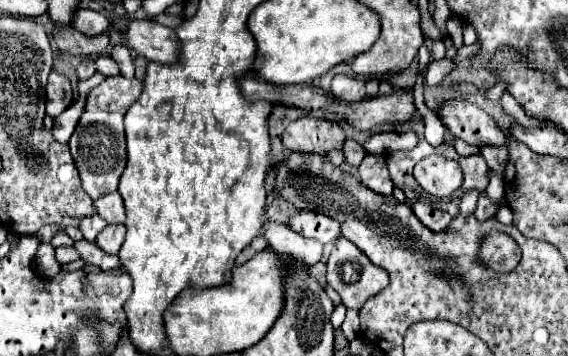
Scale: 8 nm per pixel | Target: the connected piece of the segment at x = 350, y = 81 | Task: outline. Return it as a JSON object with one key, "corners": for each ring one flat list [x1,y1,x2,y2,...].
{"corners":[[336,74,330,86,330,94,334,100,342,100,346,104,358,104,364,98,364,80]]}

